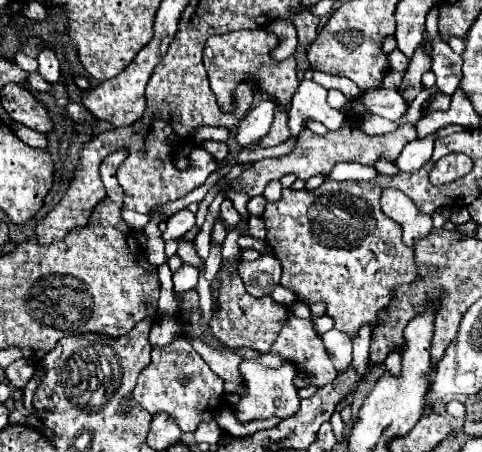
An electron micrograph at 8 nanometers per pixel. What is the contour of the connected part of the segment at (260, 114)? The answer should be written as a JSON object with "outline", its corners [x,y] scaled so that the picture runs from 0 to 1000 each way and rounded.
{"outline":[[[544,221],[539,235],[527,235],[510,261],[494,274],[490,283],[490,314],[498,323],[515,323],[519,314],[544,305],[548,296],[556,296],[560,279],[564,279],[564,261],[568,261],[568,221]]]}

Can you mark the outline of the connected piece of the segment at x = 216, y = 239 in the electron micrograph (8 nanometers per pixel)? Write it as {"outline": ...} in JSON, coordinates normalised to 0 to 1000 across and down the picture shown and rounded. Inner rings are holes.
{"outline":[[[452,482],[444,496],[444,504],[438,518],[438,538],[461,544],[469,518],[471,509],[465,504],[465,496],[461,496],[461,487]]]}

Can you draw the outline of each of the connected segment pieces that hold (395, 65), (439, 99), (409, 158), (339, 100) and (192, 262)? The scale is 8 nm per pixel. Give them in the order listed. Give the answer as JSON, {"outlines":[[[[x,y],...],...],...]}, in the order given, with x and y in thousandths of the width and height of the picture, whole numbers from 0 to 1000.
{"outlines":[[[[826,106],[805,124],[805,137],[809,137],[809,155],[822,155],[822,159],[834,159],[846,150],[846,128]]],[[[905,208],[900,217],[888,221],[880,243],[888,252],[888,248],[900,248],[900,243],[929,243],[929,235],[934,235],[934,212],[929,208]]],[[[888,296],[880,305],[846,314],[838,323],[830,350],[822,354],[822,367],[834,381],[863,381],[863,376],[871,376],[896,350],[900,314],[905,314],[905,296]]],[[[685,199],[685,204],[680,204],[680,230],[685,230],[689,239],[697,239],[697,243],[714,239],[714,235],[726,230],[726,226],[730,226],[730,221],[714,217],[714,208],[705,208],[705,199]]],[[[373,535],[369,566],[373,566],[373,571],[378,571],[378,580],[382,580],[382,584],[390,584],[390,588],[402,588],[402,593],[411,593],[411,597],[419,597],[419,593],[423,593],[423,575],[407,562],[407,553],[402,553],[398,535]]]]}

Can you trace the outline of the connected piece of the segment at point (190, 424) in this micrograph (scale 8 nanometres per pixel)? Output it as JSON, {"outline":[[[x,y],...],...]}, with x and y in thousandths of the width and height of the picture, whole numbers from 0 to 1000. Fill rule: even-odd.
{"outline":[[[361,748],[349,765],[315,774],[315,801],[290,823],[274,885],[311,916],[344,912],[378,956],[402,956],[419,929],[436,929],[461,894],[461,841],[427,810],[382,748]]]}

